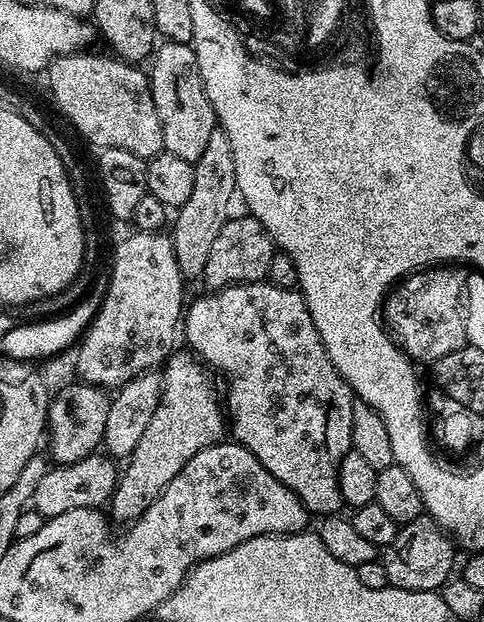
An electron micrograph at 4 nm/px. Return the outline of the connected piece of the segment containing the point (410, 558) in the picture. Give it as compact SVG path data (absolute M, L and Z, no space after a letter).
M428 515L419 516L411 523L400 526L395 539L383 550L383 564L390 586L394 589L428 593L440 590L440 585L455 573L453 549L455 550L453 538Z

